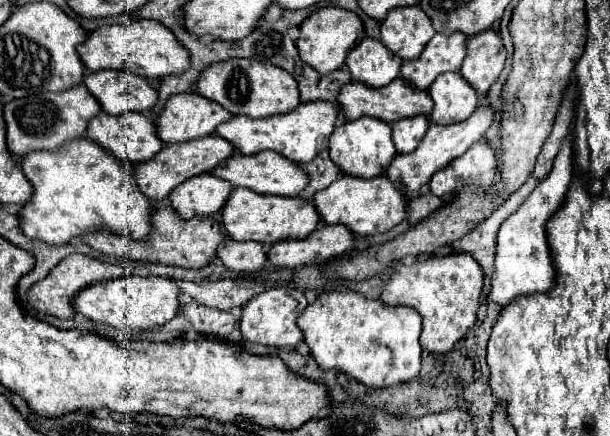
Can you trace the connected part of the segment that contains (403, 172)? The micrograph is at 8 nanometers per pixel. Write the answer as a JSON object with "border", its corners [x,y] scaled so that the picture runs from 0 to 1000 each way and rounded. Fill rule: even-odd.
{"border":[[[792,234],[789,243],[779,248],[779,257],[766,275],[759,275],[752,284],[736,284],[733,294],[720,294],[716,284],[707,284],[707,294],[700,298],[693,326],[687,330],[687,339],[680,349],[651,353],[644,362],[641,381],[634,385],[634,404],[641,404],[641,417],[651,422],[654,431],[661,431],[664,440],[684,436],[687,427],[700,422],[716,390],[730,385],[739,367],[746,367],[749,358],[756,358],[772,330],[785,326],[792,317],[792,307],[802,298],[802,289],[808,284],[808,271],[811,271],[808,243],[802,243],[798,234]]]}

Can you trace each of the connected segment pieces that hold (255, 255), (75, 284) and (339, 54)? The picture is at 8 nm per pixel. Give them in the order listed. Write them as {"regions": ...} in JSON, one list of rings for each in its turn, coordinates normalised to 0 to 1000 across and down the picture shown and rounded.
{"regions":[[[[372,546],[366,564],[356,573],[359,596],[389,628],[418,628],[431,619],[438,601],[438,578],[431,560],[418,555],[385,555]]],[[[123,583],[123,587],[110,587],[110,596],[97,601],[70,642],[57,647],[48,665],[44,665],[44,693],[51,706],[57,706],[67,720],[80,720],[90,729],[120,729],[123,716],[116,706],[116,679],[126,674],[130,661],[152,651],[152,647],[166,647],[166,642],[182,642],[182,638],[195,638],[205,633],[208,615],[198,606],[175,606],[166,596],[152,596],[146,587],[136,583]]],[[[530,14],[530,18],[516,23],[493,55],[493,83],[487,92],[487,115],[500,147],[516,156],[523,170],[539,170],[562,151],[569,119],[575,119],[575,110],[582,101],[589,101],[589,92],[595,92],[595,87],[598,87],[598,64],[595,64],[592,41],[582,28],[549,18],[549,14]]]]}

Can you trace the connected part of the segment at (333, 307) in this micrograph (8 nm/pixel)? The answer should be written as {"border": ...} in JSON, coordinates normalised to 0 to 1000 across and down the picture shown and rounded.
{"border":[[[536,665],[500,706],[487,743],[530,853],[562,853],[605,894],[674,876],[690,849],[690,725],[674,706],[641,706],[589,670]]]}

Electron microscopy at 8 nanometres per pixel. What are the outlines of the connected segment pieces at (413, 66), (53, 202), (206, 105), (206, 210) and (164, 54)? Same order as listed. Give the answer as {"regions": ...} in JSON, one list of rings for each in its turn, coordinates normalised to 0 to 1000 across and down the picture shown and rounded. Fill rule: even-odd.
{"regions":[[[[716,73],[690,128],[680,138],[667,138],[657,151],[657,174],[677,188],[687,206],[700,206],[710,183],[726,165],[749,165],[762,133],[762,96],[766,83],[743,73],[739,83]]],[[[146,317],[116,321],[93,349],[48,349],[34,385],[54,422],[54,459],[34,486],[34,518],[48,546],[77,560],[110,560],[123,541],[146,532],[189,532],[218,550],[238,550],[248,537],[248,495],[254,486],[202,367],[182,358],[169,335]]],[[[323,211],[287,216],[270,239],[257,289],[261,317],[270,330],[297,330],[307,321],[333,317],[352,307],[356,289],[372,280],[379,257],[366,252],[362,239],[352,239]]],[[[330,399],[293,422],[280,445],[280,472],[297,500],[356,491],[375,459],[382,427],[349,399]]],[[[221,46],[211,55],[166,60],[130,101],[130,128],[146,161],[198,161],[208,156],[234,179],[264,183],[270,174],[300,170],[310,156],[310,119],[287,92],[274,60],[254,46]]]]}

